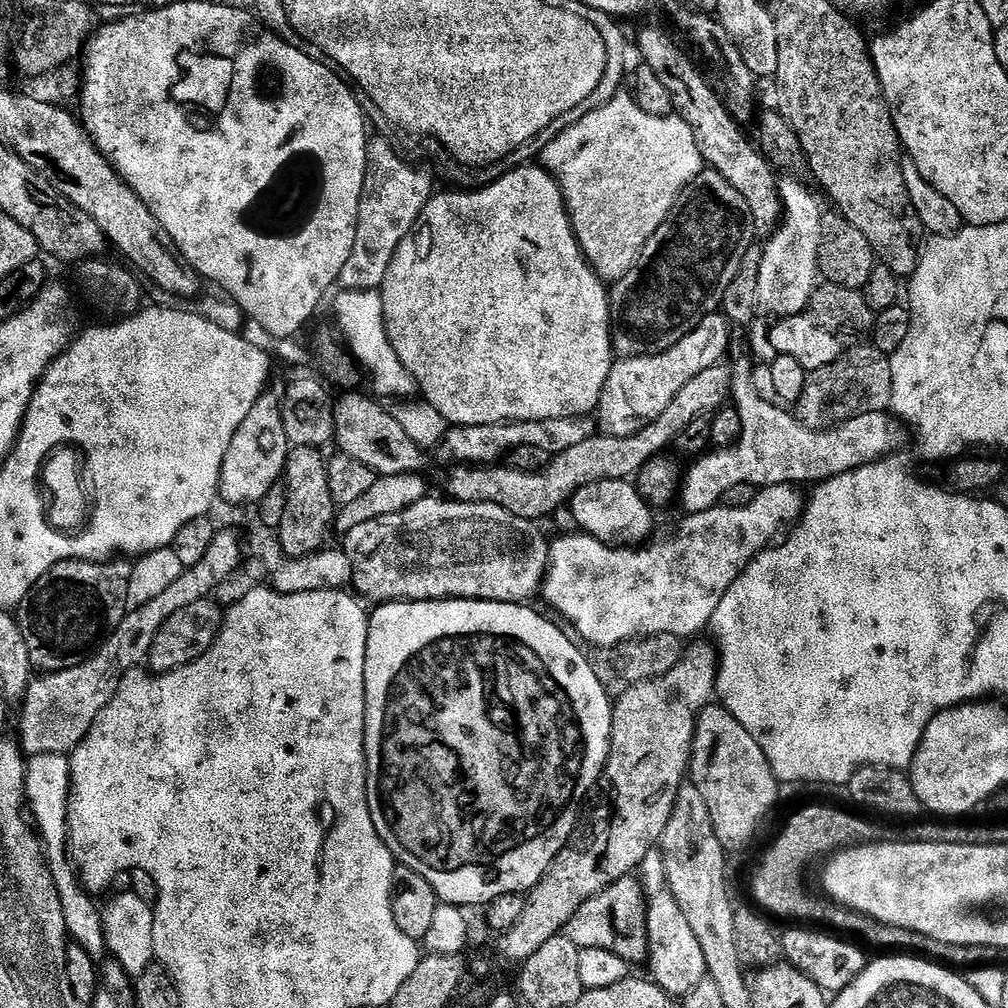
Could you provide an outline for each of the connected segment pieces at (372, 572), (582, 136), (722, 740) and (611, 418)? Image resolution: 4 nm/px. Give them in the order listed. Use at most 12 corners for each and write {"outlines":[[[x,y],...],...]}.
{"outlines":[[[455,498],[343,537],[350,584],[397,600],[523,604],[537,525]],[[631,95],[542,167],[601,280],[634,266],[706,165],[682,117]],[[719,702],[696,716],[690,782],[729,853],[781,788]],[[702,318],[662,354],[617,359],[594,413],[605,436],[654,422],[725,359],[728,320]]]}

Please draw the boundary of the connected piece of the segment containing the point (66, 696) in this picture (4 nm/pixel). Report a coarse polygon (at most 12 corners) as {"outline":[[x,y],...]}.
{"outline":[[116,628],[86,662],[33,679],[28,756],[71,753],[145,652]]}

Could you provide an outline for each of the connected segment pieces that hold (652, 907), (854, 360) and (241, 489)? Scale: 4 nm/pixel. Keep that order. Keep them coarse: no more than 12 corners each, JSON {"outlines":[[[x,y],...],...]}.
{"outlines":[[[674,894],[647,897],[651,979],[683,998],[706,979]],[[852,346],[807,373],[794,415],[824,432],[892,403],[891,359]],[[280,396],[254,402],[226,450],[219,499],[259,505],[289,451]]]}

